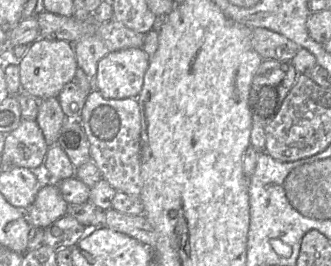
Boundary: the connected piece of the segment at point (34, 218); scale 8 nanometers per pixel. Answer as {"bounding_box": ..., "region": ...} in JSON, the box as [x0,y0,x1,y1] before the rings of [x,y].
{"bounding_box":[26,181,68,228],"region":[[[43,181],[32,205],[26,210],[31,227],[46,228],[67,212],[68,203],[63,199],[55,181]]]}

